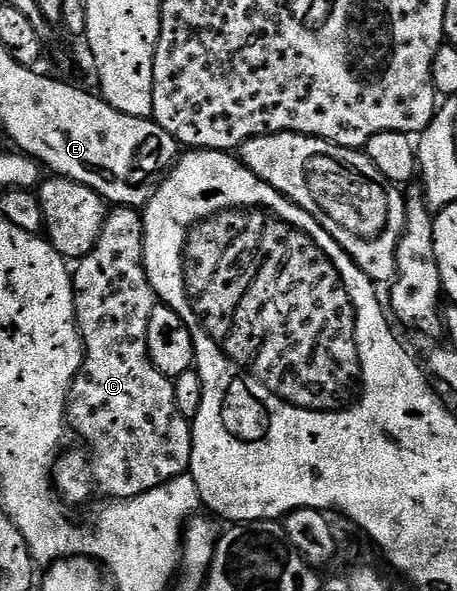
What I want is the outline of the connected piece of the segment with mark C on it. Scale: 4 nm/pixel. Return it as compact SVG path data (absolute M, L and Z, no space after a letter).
M129 206L111 207L106 213L104 230L100 230L96 246L92 246L83 260L77 261L72 275L74 309L84 355L70 387L66 412L69 427L73 431L75 428L79 438L94 451L94 472L86 465L84 453L63 451L57 461L52 484L62 491L61 499L67 505L84 503L93 494L94 488L100 495L106 496L102 498L131 500L148 490L156 490L177 476L187 475L194 449L191 421L183 418L176 406L174 380L156 370L148 354L148 318L152 318L156 297L144 266L142 212Z

